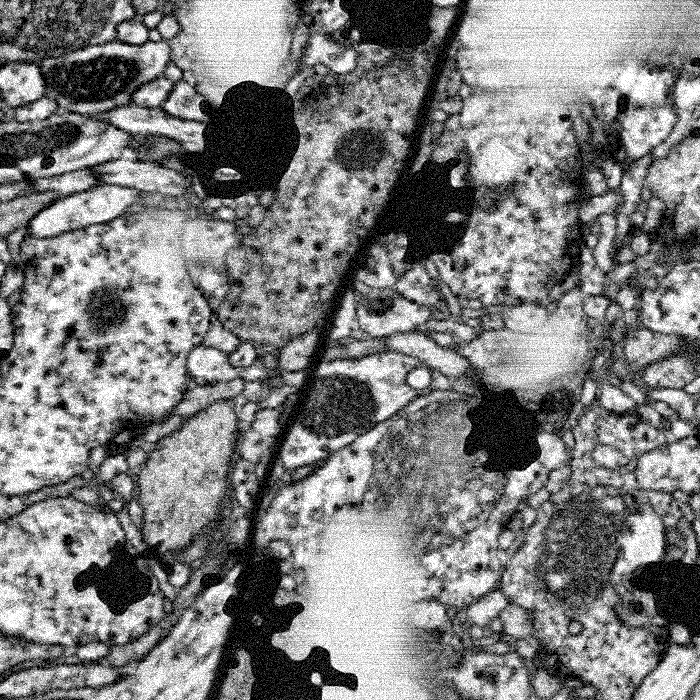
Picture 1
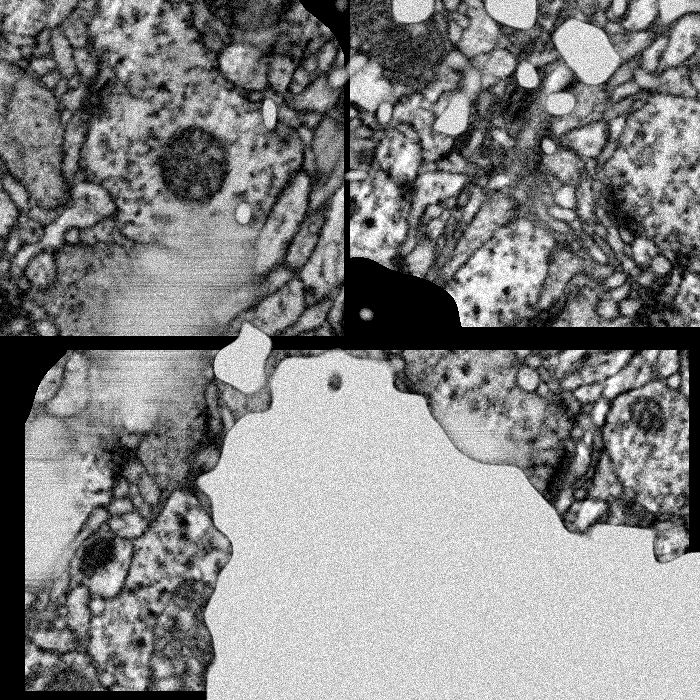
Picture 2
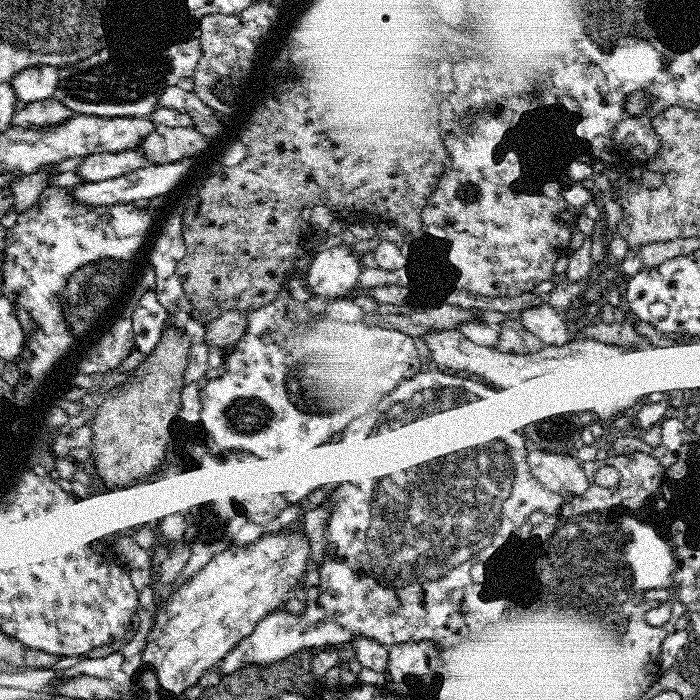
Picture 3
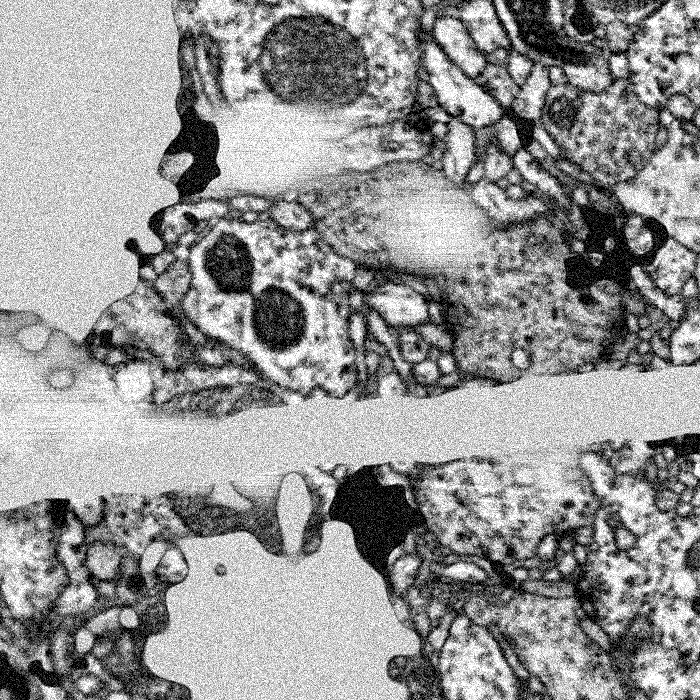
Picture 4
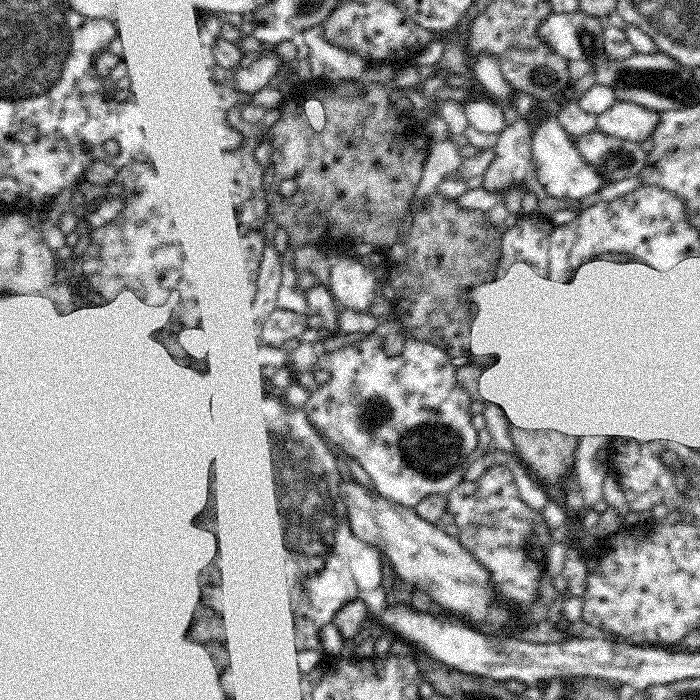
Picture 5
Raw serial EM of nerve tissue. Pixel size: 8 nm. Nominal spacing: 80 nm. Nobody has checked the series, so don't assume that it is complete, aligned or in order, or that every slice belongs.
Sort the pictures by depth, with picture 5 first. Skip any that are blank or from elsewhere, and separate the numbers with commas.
5, 4, 3, 2, 1

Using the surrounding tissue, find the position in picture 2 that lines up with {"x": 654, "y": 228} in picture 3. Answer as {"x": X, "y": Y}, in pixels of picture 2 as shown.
{"x": 576, "y": 280}

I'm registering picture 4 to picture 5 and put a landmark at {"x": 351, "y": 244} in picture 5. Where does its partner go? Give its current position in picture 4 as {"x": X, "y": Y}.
{"x": 448, "y": 304}

